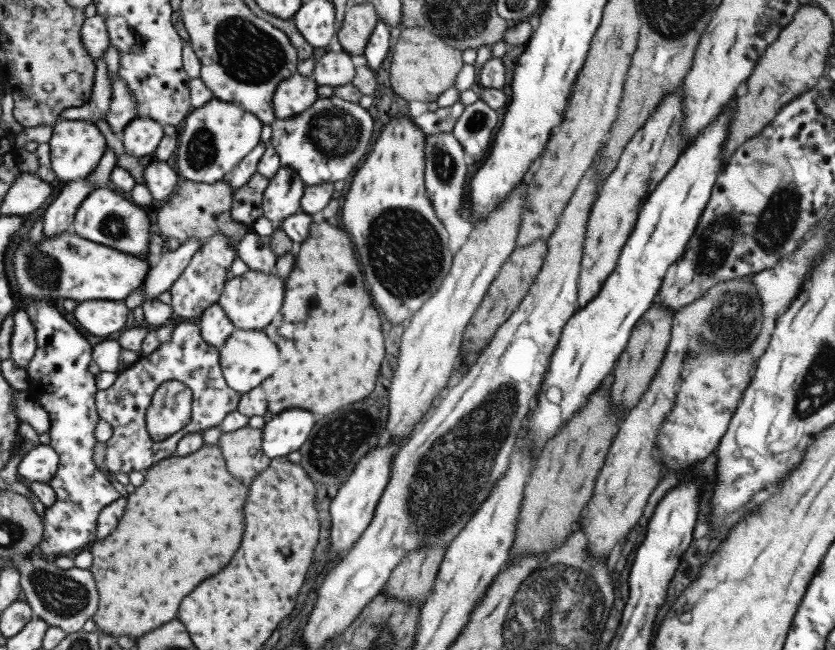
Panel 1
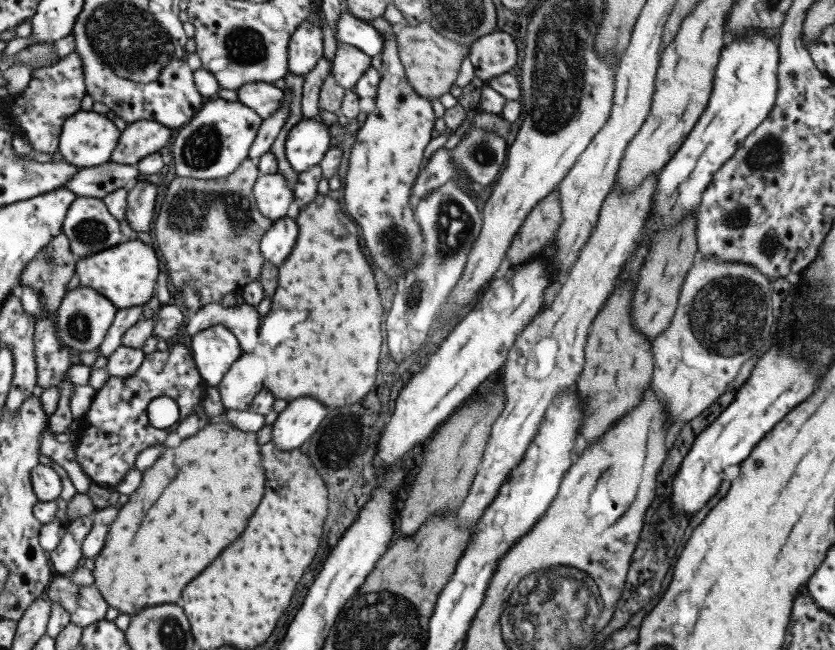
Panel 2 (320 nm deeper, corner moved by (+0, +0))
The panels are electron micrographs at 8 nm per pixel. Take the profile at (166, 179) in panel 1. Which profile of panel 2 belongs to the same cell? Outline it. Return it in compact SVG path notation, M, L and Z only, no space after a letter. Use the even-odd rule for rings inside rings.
M141 180L130 187L126 218L133 231L149 232L157 208L157 196L159 190L151 182Z

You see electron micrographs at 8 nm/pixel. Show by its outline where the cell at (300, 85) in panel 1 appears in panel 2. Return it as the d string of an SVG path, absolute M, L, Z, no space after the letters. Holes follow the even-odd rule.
M249 83L237 91L238 101L253 108L264 119L277 114L285 106L289 98L284 89L277 88L272 83Z

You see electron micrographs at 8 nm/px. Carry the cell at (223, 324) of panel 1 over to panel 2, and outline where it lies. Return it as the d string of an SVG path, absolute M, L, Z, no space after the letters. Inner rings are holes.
M225 325L198 332L190 340L190 348L203 380L212 387L222 382L244 351L238 336Z

